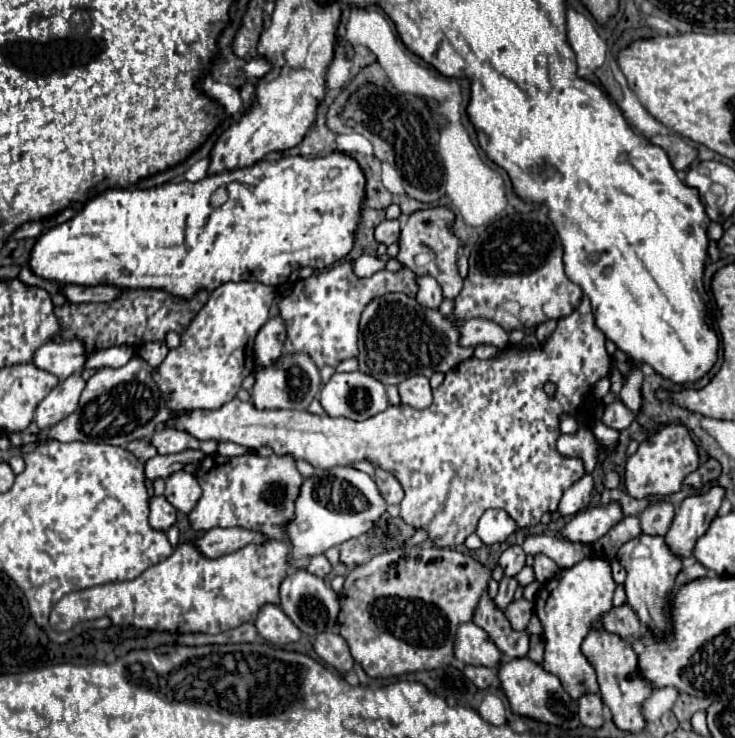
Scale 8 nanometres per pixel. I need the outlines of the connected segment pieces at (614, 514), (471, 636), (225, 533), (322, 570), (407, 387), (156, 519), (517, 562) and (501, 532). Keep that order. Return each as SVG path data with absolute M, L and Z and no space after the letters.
M610 502L606 506L596 506L596 508L588 508L578 512L562 530L562 538L570 540L570 542L586 542L586 544L594 544L598 542L602 536L606 536L606 532L618 522L622 520L622 508L618 502Z
M464 622L458 624L454 658L464 664L486 664L488 668L496 668L504 660L504 654L480 626L474 622Z
M212 528L196 540L196 546L204 556L218 558L248 544L262 544L264 540L266 536L262 532L252 532L246 528Z
M318 554L318 556L314 556L312 560L310 560L310 572L314 574L314 576L320 576L320 578L324 578L328 572L330 572L330 562L328 562L328 558L324 556L324 554Z
M410 376L406 378L400 386L398 386L400 398L404 404L412 406L412 408L426 408L432 404L432 390L430 390L430 382L426 376Z
M164 496L150 498L150 526L158 530L168 530L176 522L176 508Z
M518 544L508 546L500 556L500 566L506 576L516 576L524 568L524 564L526 564L526 554Z
M490 508L482 514L482 518L478 520L476 526L476 534L480 536L480 540L484 544L498 544L504 542L510 534L514 534L518 530L516 522L508 516L506 510L496 510Z

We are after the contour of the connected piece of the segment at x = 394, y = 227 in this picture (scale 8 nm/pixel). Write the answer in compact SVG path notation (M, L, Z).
M382 220L378 226L376 226L376 240L380 244L394 244L398 242L400 238L400 222L398 220Z

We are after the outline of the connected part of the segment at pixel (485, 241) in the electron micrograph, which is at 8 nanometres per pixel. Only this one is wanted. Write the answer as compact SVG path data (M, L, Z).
M540 206L528 214L512 214L492 224L494 236L484 232L472 246L468 276L460 294L454 298L454 316L460 320L498 320L502 326L502 312L496 306L504 300L516 300L520 304L520 326L534 328L546 320L558 320L574 312L580 304L582 290L564 274L562 242L548 220L546 208Z

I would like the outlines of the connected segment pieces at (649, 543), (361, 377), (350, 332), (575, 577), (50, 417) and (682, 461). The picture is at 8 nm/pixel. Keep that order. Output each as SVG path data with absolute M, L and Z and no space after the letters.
M640 534L618 548L618 562L628 572L624 584L628 604L634 604L634 610L638 612L642 626L646 628L646 624L650 624L650 628L662 628L662 596L666 596L670 588L674 588L674 576L682 570L682 558L670 552L664 536Z
M336 372L330 378L330 382L324 384L320 402L330 416L350 416L352 420L366 420L388 408L388 396L384 384L374 380L372 376L366 376L364 372L350 372L350 374Z
M344 260L328 270L314 272L310 278L298 280L292 284L290 294L278 300L280 316L288 328L286 354L304 352L318 368L326 364L336 368L342 360L356 358L360 314L368 302L388 292L404 292L414 298L418 292L416 274L402 268L400 272L376 272L370 278L358 278L352 270L352 260Z
M592 556L576 562L572 568L560 570L560 574L548 580L534 600L534 612L538 614L544 626L544 662L542 666L548 672L554 672L562 680L566 692L576 700L582 692L598 692L598 682L594 676L594 668L580 652L580 644L586 638L586 632L596 626L598 616L612 608L612 594L616 582L612 578L610 562L604 556Z
M72 374L56 388L52 388L52 392L38 404L38 410L34 416L34 422L38 424L38 428L54 426L60 420L64 420L68 414L72 414L78 406L84 384L86 382L80 378L80 374Z
M670 424L660 428L658 432L648 434L648 438L638 446L638 450L628 458L624 484L626 492L632 498L644 498L644 496L668 496L680 490L682 480L686 474L694 472L700 466L696 446L688 434L688 430L682 424Z

